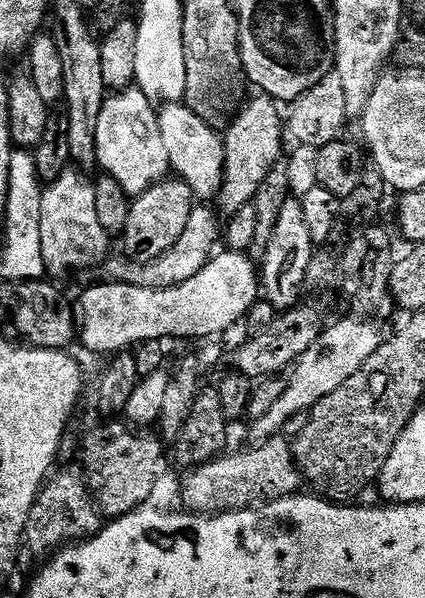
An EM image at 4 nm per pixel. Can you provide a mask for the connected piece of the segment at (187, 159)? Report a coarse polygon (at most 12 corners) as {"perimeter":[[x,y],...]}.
{"perimeter":[[182,102],[158,118],[171,169],[198,200],[224,183],[222,136]]}

